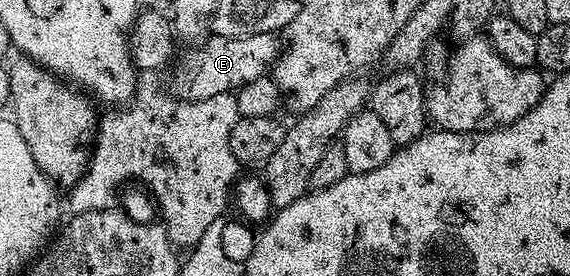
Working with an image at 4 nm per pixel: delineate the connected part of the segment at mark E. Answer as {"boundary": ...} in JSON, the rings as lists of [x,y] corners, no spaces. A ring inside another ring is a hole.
{"boundary":[[[272,33],[255,34],[245,38],[213,35],[200,47],[186,49],[189,50],[182,55],[181,62],[180,57],[176,62],[178,65],[173,73],[173,85],[177,88],[175,93],[180,100],[198,101],[211,99],[220,93],[233,93],[241,86],[266,76],[279,56],[279,41]]]}

